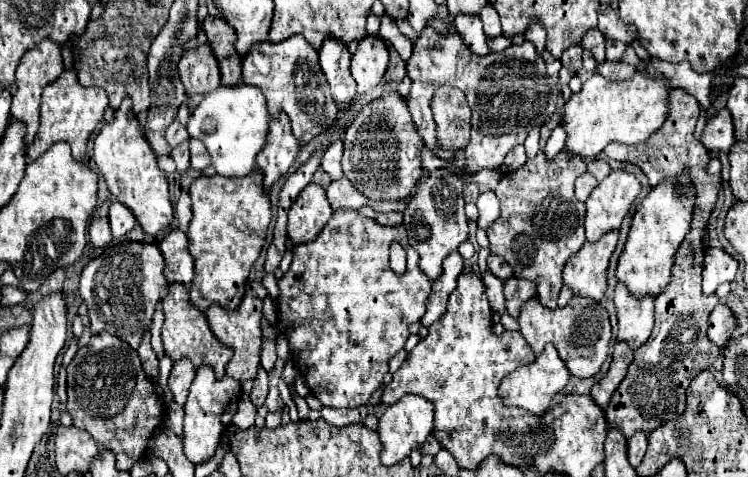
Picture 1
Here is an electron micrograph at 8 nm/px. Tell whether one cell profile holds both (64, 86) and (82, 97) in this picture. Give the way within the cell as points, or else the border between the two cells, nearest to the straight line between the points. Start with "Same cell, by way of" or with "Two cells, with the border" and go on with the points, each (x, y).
Same cell, by way of (73, 89)

